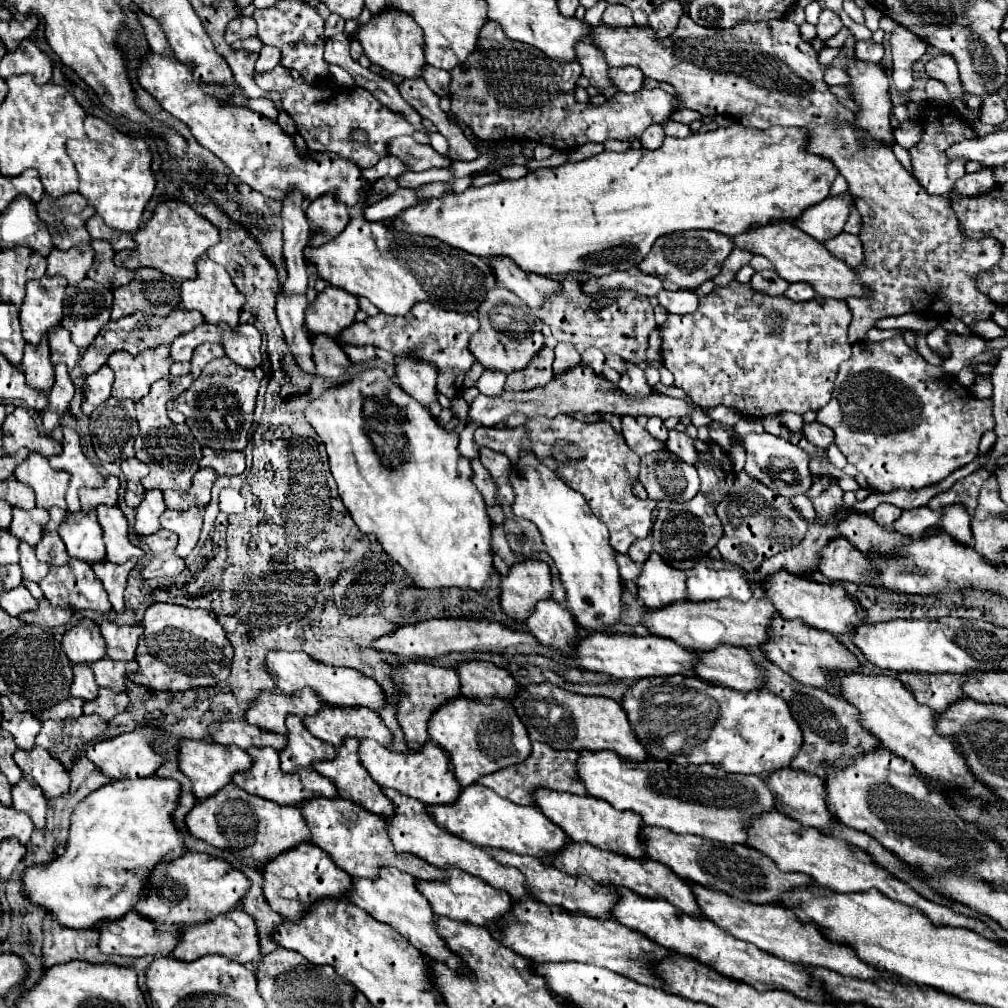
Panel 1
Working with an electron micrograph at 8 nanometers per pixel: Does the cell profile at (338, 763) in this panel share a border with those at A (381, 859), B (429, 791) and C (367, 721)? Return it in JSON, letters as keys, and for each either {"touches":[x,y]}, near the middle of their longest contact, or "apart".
{"A":{"touches":[362,806]},"B":{"touches":[364,766]},"C":{"touches":[347,738]}}

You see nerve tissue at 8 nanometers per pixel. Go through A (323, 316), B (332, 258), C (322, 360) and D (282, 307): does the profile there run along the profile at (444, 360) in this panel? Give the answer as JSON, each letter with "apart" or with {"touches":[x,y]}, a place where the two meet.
{"A":{"touches":[344,329]},"B":{"touches":[432,306]},"C":{"touches":[337,344]},"D":"apart"}

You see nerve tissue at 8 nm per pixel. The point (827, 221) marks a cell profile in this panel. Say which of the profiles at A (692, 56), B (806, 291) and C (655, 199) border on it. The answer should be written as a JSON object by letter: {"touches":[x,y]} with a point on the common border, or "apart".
{"A":{"touches":[854,196]},"B":"apart","C":{"touches":[813,206]}}

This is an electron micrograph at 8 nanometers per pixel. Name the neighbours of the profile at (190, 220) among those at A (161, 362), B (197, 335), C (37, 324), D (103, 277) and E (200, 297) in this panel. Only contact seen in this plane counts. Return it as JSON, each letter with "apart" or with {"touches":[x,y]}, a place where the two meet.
{"A":"apart","B":"apart","C":"apart","D":{"touches":[120,266]},"E":{"touches":[195,270]}}

